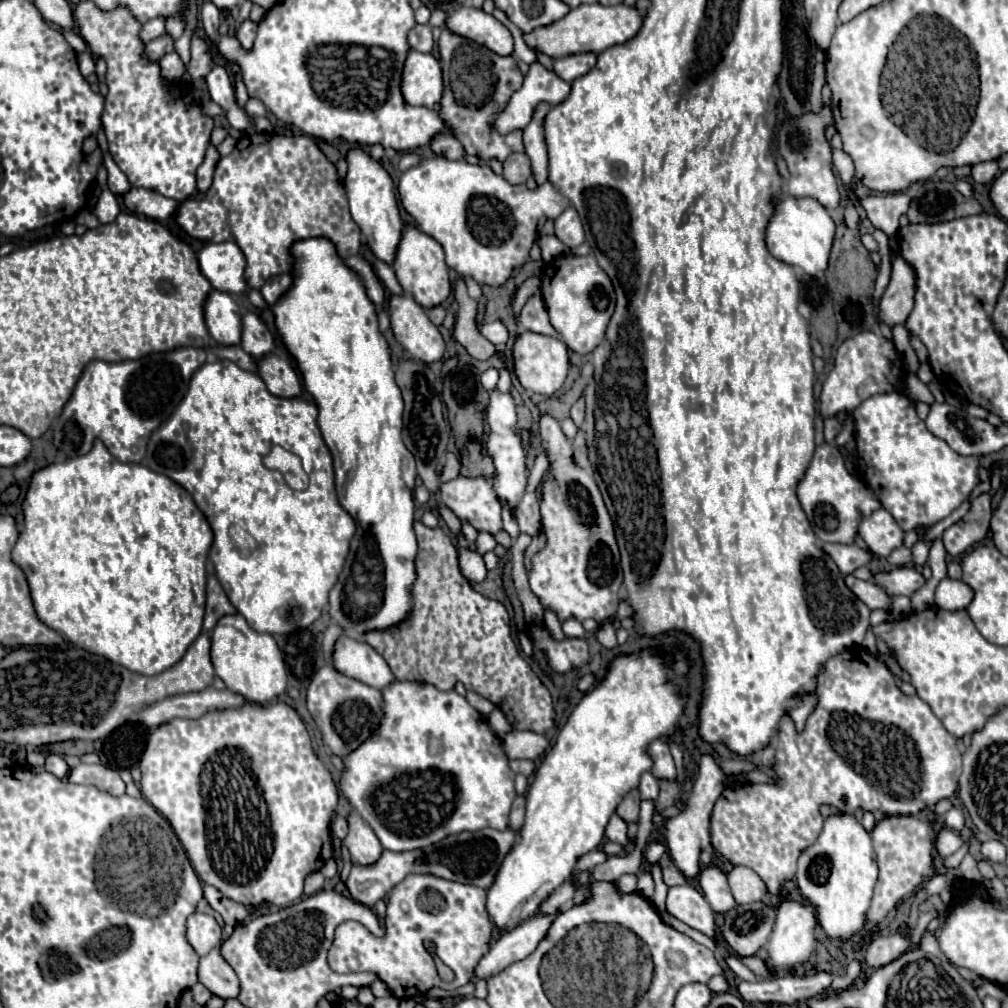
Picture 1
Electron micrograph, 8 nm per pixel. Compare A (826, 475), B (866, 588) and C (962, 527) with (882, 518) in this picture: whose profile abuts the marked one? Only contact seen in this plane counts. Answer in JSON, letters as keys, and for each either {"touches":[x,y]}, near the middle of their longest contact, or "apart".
{"A":{"touches":[863,516]},"B":"apart","C":"apart"}

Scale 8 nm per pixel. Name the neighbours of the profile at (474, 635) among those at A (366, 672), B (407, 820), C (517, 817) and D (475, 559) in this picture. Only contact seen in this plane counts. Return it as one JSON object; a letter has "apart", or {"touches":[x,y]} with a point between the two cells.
{"A":{"touches":[381,657]},"B":{"touches":[424,683]},"C":"apart","D":{"touches":[459,567]}}

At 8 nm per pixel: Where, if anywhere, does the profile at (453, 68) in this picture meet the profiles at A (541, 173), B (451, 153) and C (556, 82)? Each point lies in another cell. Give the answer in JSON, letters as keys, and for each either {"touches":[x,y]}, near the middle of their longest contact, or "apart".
{"A":{"touches":[522,141]},"B":{"touches":[461,144]},"C":{"touches":[500,110]}}

